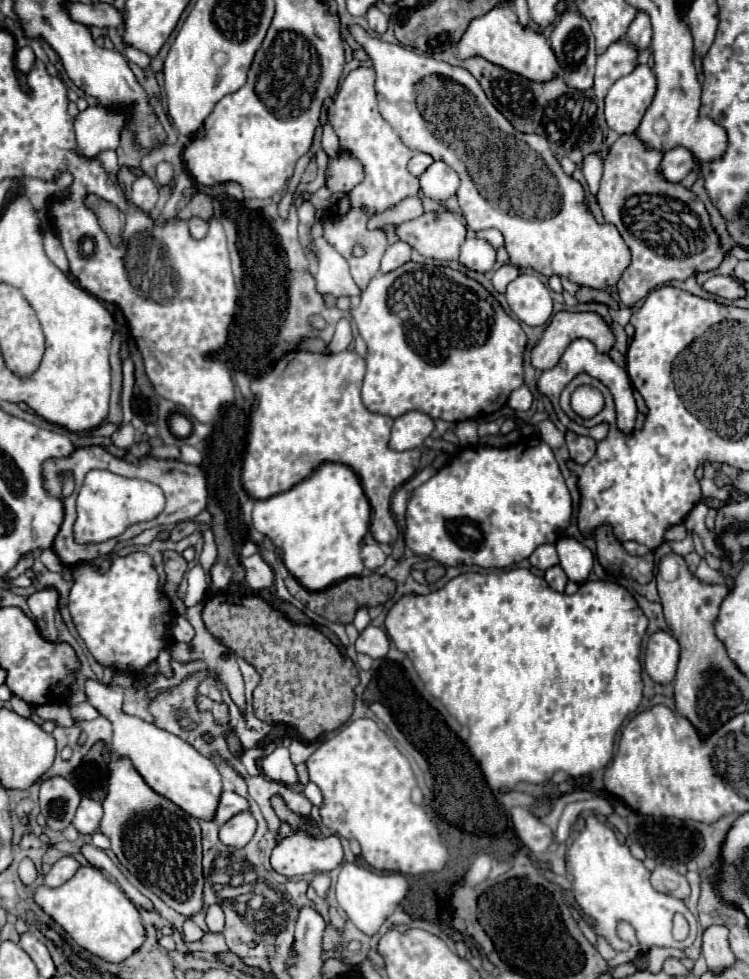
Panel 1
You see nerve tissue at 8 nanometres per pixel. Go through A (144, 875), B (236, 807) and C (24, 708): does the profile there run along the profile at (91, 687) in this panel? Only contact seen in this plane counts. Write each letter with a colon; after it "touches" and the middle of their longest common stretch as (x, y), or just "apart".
A: touches (155, 790)
B: touches (217, 806)
C: apart

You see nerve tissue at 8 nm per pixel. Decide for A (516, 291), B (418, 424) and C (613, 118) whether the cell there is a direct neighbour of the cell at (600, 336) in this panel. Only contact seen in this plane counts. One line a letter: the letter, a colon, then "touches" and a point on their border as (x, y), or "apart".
A: touches (550, 317)
B: apart
C: apart

